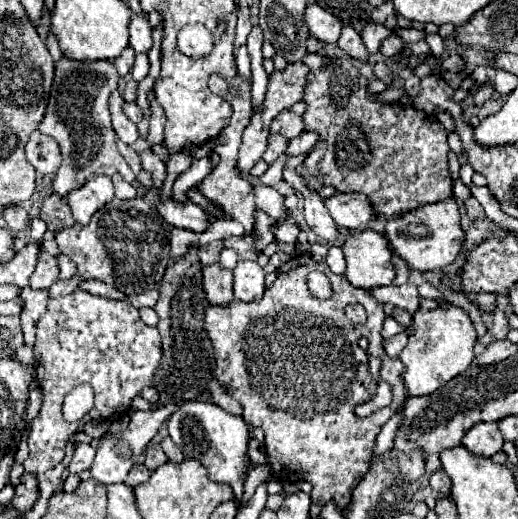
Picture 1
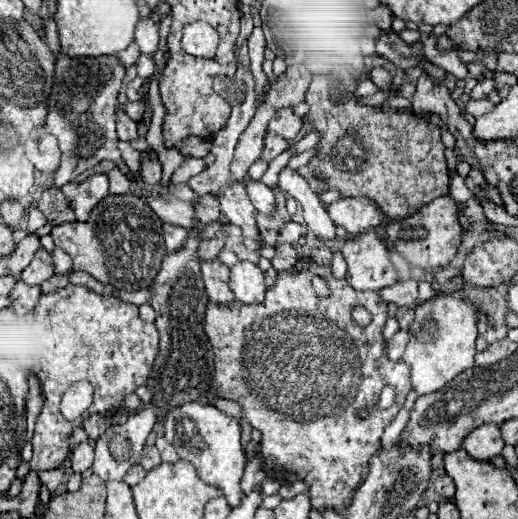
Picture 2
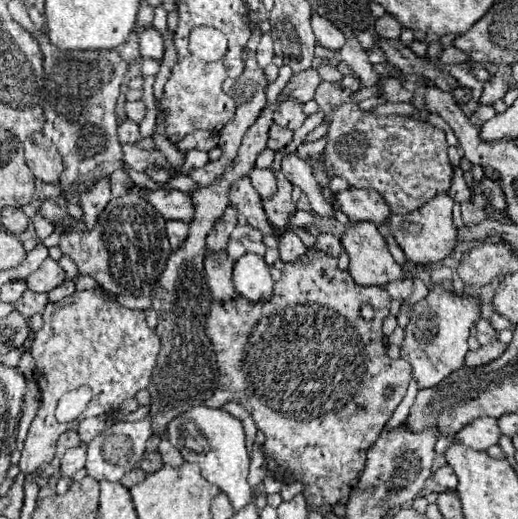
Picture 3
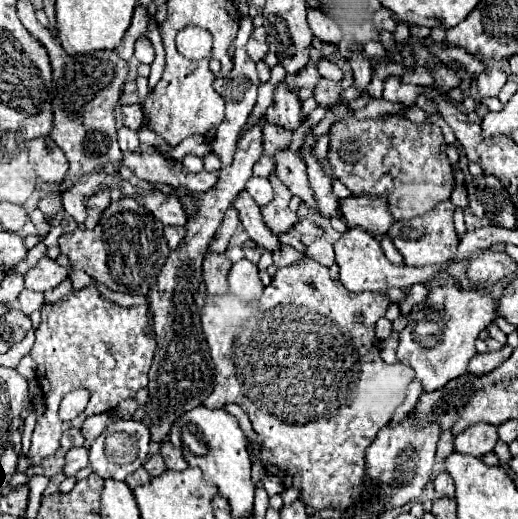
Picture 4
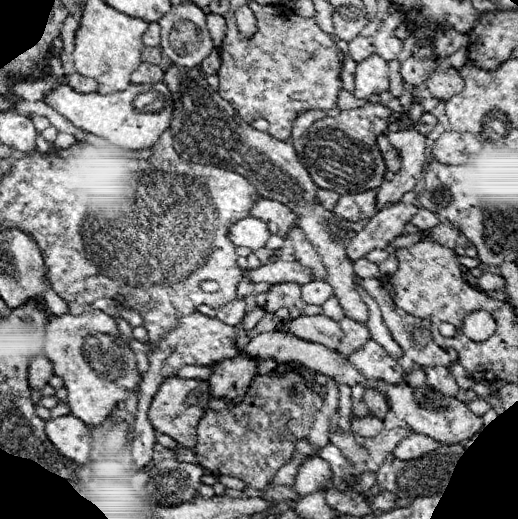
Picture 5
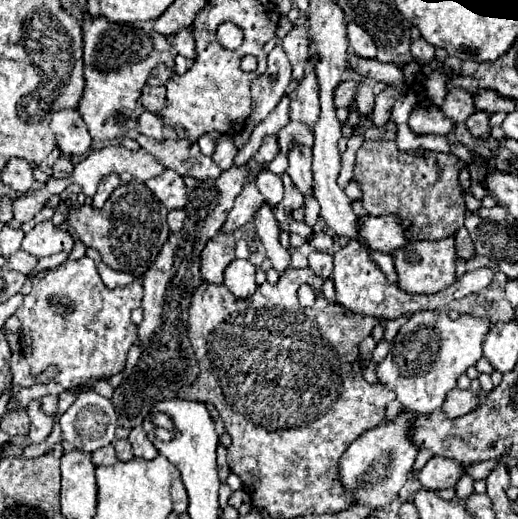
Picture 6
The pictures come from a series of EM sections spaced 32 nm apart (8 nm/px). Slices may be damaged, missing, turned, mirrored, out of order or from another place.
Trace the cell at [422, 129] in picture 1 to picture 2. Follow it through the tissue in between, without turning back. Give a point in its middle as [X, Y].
[397, 158]

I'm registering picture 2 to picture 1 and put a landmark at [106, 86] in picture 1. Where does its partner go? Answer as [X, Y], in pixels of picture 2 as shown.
[108, 84]

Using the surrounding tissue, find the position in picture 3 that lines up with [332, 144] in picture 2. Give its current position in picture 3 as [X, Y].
[336, 139]

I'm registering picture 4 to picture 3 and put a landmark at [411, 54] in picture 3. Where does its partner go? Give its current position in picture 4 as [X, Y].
[407, 46]

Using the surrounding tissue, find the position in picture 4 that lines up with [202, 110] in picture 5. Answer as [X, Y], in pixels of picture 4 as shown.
[168, 390]

